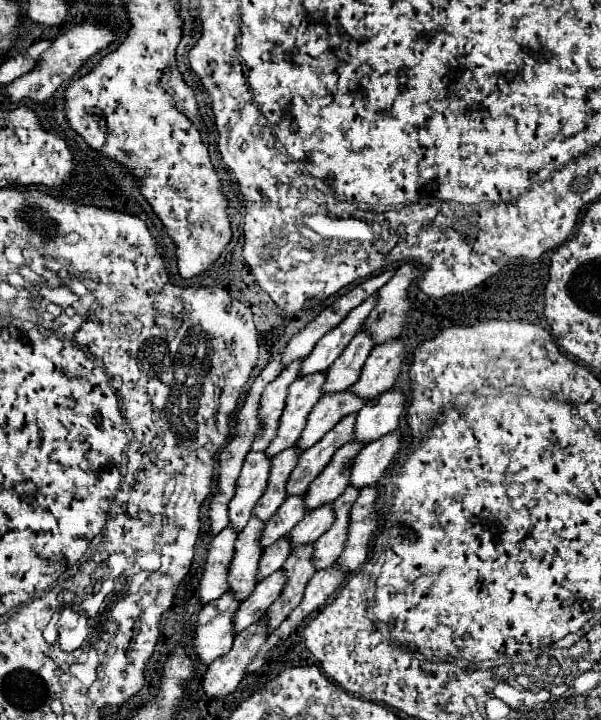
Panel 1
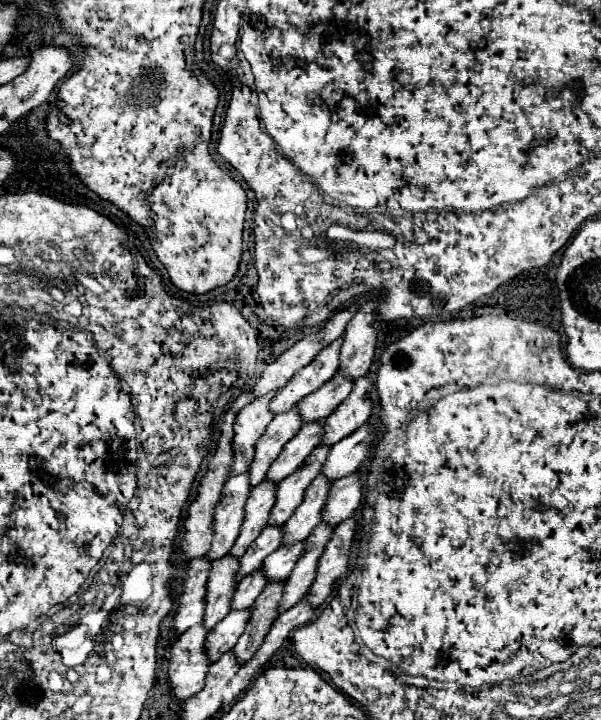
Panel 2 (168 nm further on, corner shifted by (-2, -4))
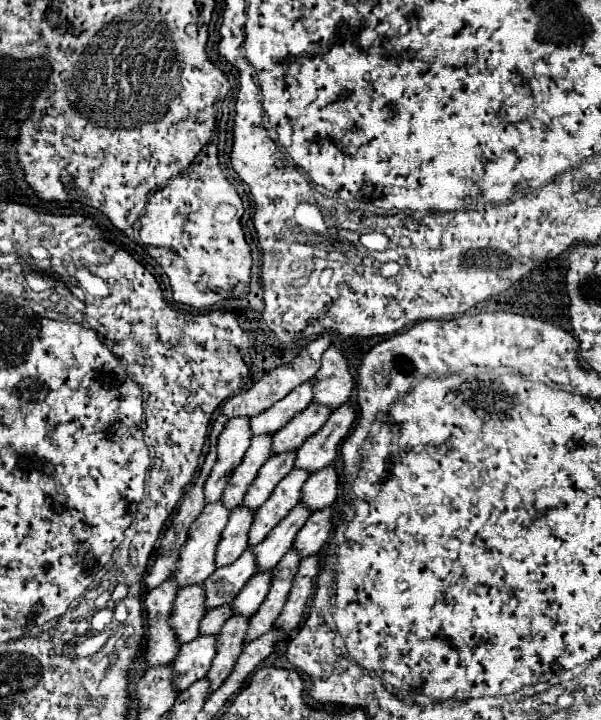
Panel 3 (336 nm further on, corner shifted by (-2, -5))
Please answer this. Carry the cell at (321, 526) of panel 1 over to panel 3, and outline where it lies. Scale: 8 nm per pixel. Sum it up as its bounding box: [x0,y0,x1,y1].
[230,571,272,617]

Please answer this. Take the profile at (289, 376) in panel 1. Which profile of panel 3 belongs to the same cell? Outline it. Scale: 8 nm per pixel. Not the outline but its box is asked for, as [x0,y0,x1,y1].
[204,417,252,503]

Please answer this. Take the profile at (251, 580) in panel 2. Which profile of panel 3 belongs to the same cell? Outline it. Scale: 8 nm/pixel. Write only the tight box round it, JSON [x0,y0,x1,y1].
[200,605,232,635]

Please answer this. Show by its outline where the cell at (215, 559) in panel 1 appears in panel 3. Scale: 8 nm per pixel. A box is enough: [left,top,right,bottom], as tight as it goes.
[144,581,178,667]

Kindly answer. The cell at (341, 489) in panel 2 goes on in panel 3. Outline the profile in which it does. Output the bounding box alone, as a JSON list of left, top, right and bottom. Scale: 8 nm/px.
[292,507,332,557]

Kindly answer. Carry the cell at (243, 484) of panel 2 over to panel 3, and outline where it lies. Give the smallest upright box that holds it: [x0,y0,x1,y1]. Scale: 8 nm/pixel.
[170,501,230,587]

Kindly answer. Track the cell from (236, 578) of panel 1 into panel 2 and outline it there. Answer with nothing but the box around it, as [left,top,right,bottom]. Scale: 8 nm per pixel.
[204,556,240,630]

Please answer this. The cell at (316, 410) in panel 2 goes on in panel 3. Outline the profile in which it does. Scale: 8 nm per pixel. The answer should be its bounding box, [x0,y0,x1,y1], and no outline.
[272,405,332,455]

